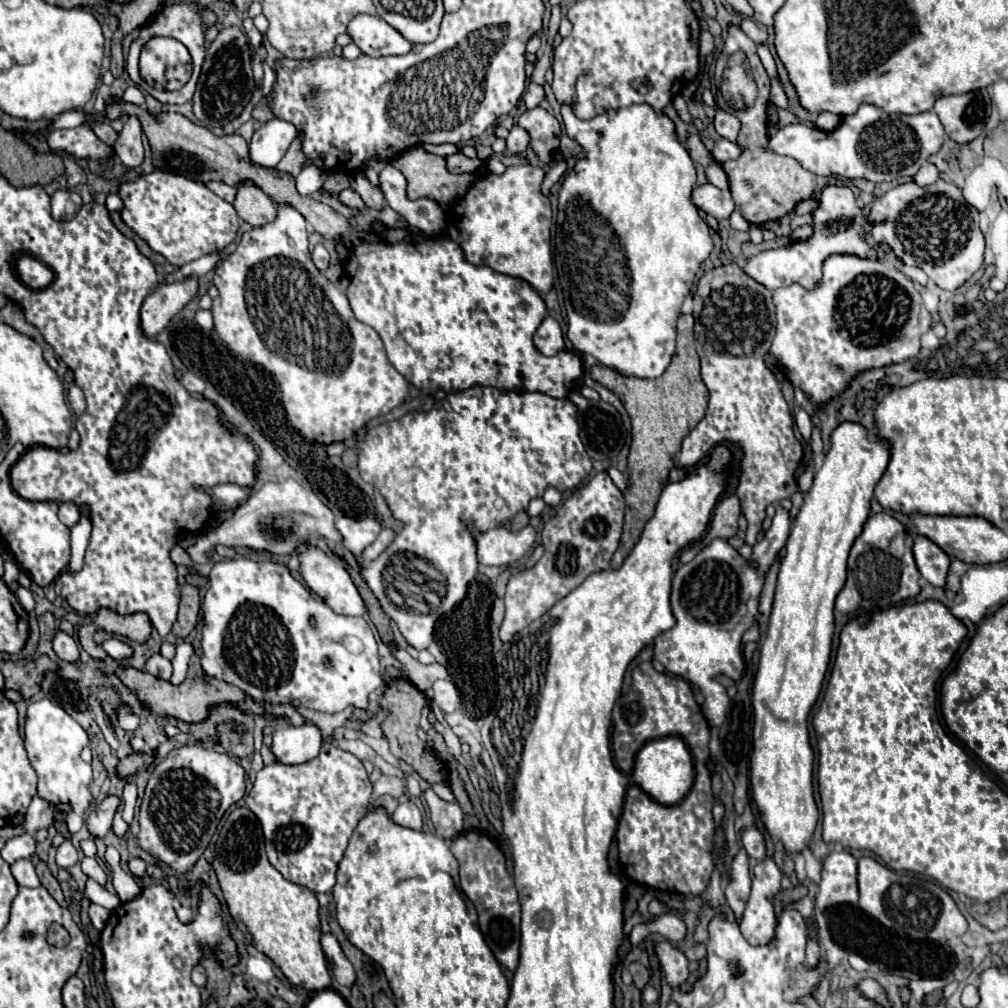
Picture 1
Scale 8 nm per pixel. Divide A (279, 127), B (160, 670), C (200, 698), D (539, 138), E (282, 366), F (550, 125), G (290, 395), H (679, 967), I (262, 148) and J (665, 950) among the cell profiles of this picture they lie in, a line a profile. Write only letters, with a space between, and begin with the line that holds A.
A I
B
C
D F
E G
H J

